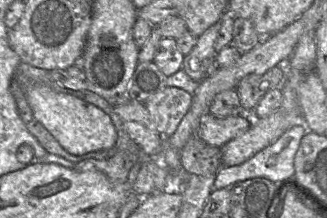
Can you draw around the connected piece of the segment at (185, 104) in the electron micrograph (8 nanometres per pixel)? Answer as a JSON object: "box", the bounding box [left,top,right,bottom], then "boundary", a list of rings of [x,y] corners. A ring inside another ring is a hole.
{"box":[145,87,193,138],"boundary":[[[165,87],[145,102],[157,130],[168,138],[191,108],[193,95],[177,87]]]}

